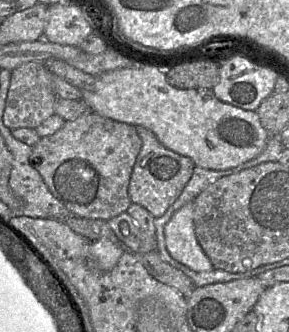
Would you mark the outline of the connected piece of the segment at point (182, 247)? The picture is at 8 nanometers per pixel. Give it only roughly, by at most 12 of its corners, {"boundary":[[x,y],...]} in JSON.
{"boundary":[[193,201],[166,223],[170,255],[194,271],[214,269],[194,229]]}

